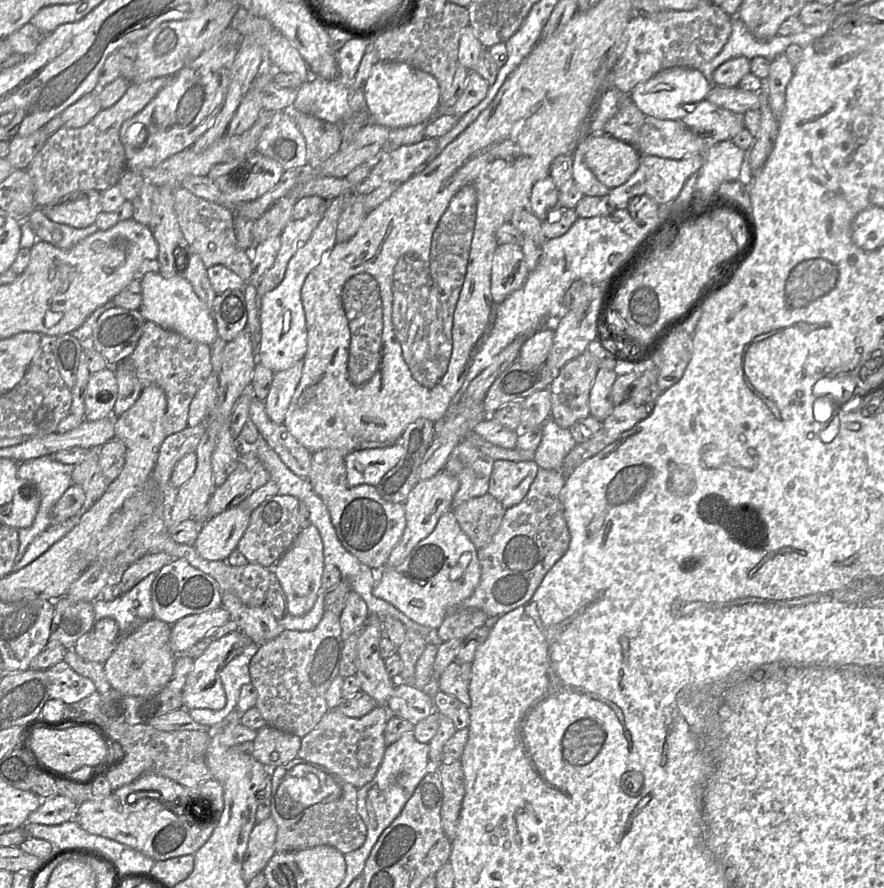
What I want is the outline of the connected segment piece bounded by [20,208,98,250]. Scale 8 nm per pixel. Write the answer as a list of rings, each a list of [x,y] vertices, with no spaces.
[[[38,208],[28,216],[26,221],[20,223],[20,247],[32,248],[37,236],[38,240],[67,250],[97,230],[98,228],[95,224],[85,228],[74,228],[65,224],[56,223],[46,217],[43,211]]]

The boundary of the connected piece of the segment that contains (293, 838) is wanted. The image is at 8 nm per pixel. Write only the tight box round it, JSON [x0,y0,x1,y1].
[270,757,367,854]

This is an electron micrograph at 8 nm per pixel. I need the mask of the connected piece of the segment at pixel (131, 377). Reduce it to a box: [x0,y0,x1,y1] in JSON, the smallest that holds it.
[112,358,143,418]

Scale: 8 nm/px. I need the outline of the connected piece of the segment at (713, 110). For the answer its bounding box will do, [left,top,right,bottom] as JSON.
[680,99,744,144]

